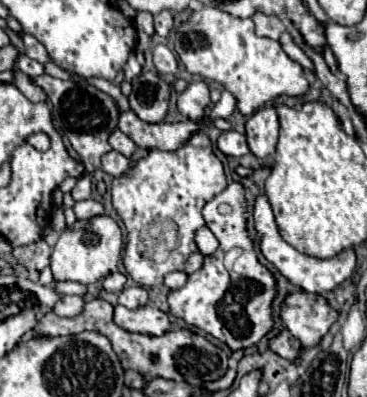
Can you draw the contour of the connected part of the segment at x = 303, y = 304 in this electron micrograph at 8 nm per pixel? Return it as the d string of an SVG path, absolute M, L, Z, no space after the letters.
M294 292L284 300L282 322L304 348L318 346L330 326L338 320L338 312L324 300L308 292Z

